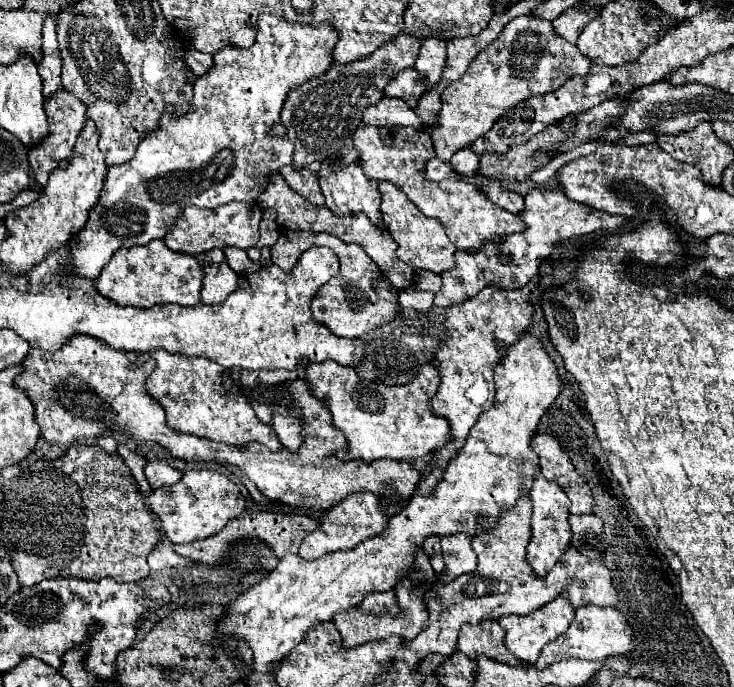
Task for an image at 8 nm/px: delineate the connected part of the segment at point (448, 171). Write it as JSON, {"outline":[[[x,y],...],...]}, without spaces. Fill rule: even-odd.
{"outline":[[[434,157],[434,159],[430,159],[430,161],[426,163],[424,171],[426,171],[426,177],[428,177],[430,181],[442,181],[442,179],[446,179],[446,177],[464,179],[464,175],[462,175],[462,173],[458,173],[458,171],[454,171],[454,169],[452,169],[452,165],[448,165],[448,163],[444,163],[444,161],[436,159],[436,157]]]}

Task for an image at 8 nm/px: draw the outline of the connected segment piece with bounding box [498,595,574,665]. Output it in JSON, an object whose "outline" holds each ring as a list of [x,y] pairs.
{"outline":[[[562,595],[562,597],[550,601],[548,605],[544,605],[542,609],[538,609],[538,611],[526,615],[526,617],[506,615],[506,617],[500,617],[498,623],[500,623],[500,627],[506,631],[506,637],[504,637],[506,649],[508,649],[514,657],[518,657],[520,661],[532,665],[532,663],[536,663],[536,659],[538,659],[542,647],[544,647],[546,643],[550,643],[552,639],[556,639],[560,633],[564,633],[564,631],[568,629],[568,625],[570,625],[572,619],[574,619],[574,609],[570,607],[568,597]]]}

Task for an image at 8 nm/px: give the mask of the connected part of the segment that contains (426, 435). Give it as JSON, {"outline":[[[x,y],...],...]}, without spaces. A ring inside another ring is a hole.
{"outline":[[[334,361],[320,365],[310,363],[306,369],[304,379],[310,383],[310,393],[326,401],[334,417],[334,425],[344,431],[348,439],[348,451],[336,453],[344,461],[362,459],[364,463],[372,463],[382,457],[412,461],[430,455],[436,447],[444,447],[444,443],[452,439],[448,421],[430,409],[430,399],[440,387],[440,371],[434,363],[424,363],[418,375],[402,387],[360,381],[352,367],[338,365]]]}

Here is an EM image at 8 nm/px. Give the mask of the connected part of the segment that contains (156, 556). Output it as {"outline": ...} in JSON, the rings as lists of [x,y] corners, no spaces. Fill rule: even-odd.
{"outline":[[[164,535],[164,541],[160,541],[158,545],[162,547],[158,547],[156,551],[148,555],[148,565],[152,573],[162,571],[162,569],[174,569],[174,567],[194,567],[192,559],[182,557],[172,549],[172,543],[166,539],[166,535]]]}

